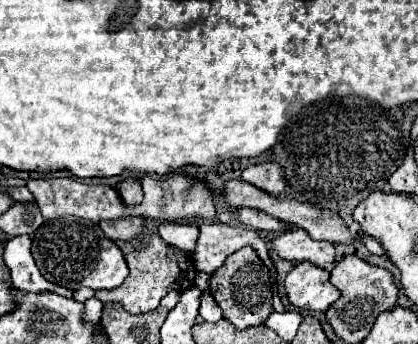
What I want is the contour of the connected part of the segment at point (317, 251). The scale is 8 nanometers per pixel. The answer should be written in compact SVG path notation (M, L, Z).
M293 228L285 232L285 236L279 236L271 240L271 250L275 250L281 258L291 262L313 262L319 268L325 268L335 264L335 244L331 242L317 242L307 236L307 232L299 232L299 228Z

